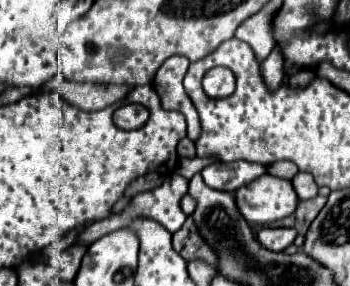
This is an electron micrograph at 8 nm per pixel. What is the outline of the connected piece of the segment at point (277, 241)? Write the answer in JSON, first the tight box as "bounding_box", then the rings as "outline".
{"bounding_box":[258,228,296,252],"outline":[[[262,228],[258,232],[258,240],[260,244],[264,244],[268,250],[276,250],[282,252],[284,248],[288,248],[296,238],[296,230],[294,228]]]}

